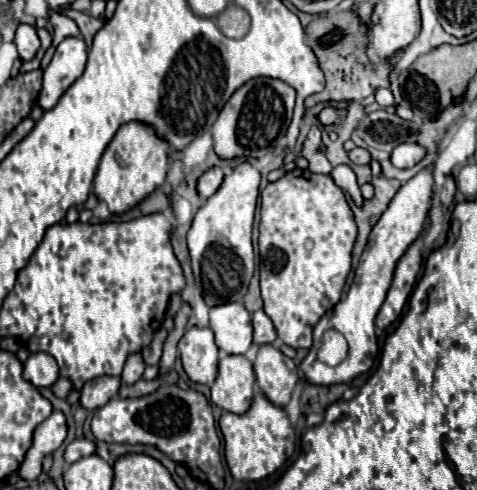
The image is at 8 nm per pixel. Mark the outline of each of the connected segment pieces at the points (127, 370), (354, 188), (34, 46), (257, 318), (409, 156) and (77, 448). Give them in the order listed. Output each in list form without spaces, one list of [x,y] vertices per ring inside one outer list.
[[[141,354],[129,356],[129,360],[125,362],[125,368],[121,372],[121,382],[127,384],[127,386],[135,384],[143,376],[143,370],[145,370],[145,362],[143,362]]]
[[[337,166],[337,168],[331,172],[331,178],[335,180],[335,184],[337,184],[343,192],[347,192],[347,194],[353,198],[353,202],[355,202],[357,206],[363,206],[363,196],[361,196],[361,192],[359,192],[359,184],[357,184],[355,174],[353,174],[353,170],[351,170],[349,166]]]
[[[21,24],[17,28],[17,34],[15,34],[15,46],[19,50],[21,60],[35,58],[37,50],[39,50],[39,38],[37,38],[35,28],[29,26],[29,24]]]
[[[257,310],[253,314],[253,344],[261,346],[261,344],[271,344],[277,338],[273,322],[269,320],[269,316],[263,310]]]
[[[399,144],[391,152],[391,164],[395,168],[411,168],[425,156],[425,150],[419,144]]]
[[[73,440],[63,452],[63,460],[65,460],[65,464],[73,464],[75,460],[89,456],[93,452],[95,452],[95,444],[91,440]]]

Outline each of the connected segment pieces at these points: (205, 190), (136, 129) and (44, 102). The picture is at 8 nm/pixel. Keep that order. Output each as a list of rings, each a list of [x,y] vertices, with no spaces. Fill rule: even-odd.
[[[213,168],[213,170],[207,170],[205,174],[201,174],[199,182],[197,182],[199,196],[203,200],[209,198],[213,192],[217,192],[217,188],[221,186],[221,180],[223,180],[223,172],[219,168]]]
[[[139,120],[127,122],[117,130],[115,138],[103,152],[97,174],[95,174],[93,190],[99,200],[107,202],[111,212],[123,214],[135,204],[139,204],[145,196],[149,196],[149,192],[153,192],[157,184],[165,182],[167,160],[169,160],[169,142],[159,138],[153,126]],[[115,154],[119,154],[125,160],[125,166],[117,164]]]
[[[81,36],[65,38],[51,60],[51,64],[43,70],[43,88],[39,92],[39,106],[43,110],[51,110],[63,92],[83,74],[87,62],[87,46]]]

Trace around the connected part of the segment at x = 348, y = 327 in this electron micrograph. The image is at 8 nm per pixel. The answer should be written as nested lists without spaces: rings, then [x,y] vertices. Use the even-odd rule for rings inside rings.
[[[423,168],[419,174],[415,174],[411,180],[407,180],[397,194],[393,196],[393,200],[389,202],[387,210],[381,214],[381,218],[377,220],[377,224],[373,226],[367,246],[361,254],[359,266],[355,270],[355,280],[347,292],[345,302],[339,302],[333,310],[329,310],[315,326],[313,330],[313,346],[307,352],[307,356],[301,362],[301,370],[303,376],[309,384],[319,384],[319,386],[331,386],[331,384],[341,384],[341,382],[349,382],[355,376],[367,372],[373,368],[379,346],[377,346],[377,336],[375,336],[375,316],[377,310],[381,308],[385,294],[391,286],[391,278],[395,272],[395,264],[399,262],[399,258],[405,254],[405,250],[409,248],[409,244],[421,234],[425,220],[427,220],[427,212],[429,212],[429,202],[433,196],[433,170],[431,168]],[[325,330],[337,330],[345,336],[345,340],[349,342],[349,356],[339,364],[339,366],[327,366],[325,362],[317,360],[317,352],[321,346],[321,336]]]

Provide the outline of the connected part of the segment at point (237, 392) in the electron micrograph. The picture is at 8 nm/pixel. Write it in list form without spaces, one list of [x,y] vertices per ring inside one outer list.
[[[237,354],[223,356],[219,360],[217,378],[211,386],[211,400],[233,414],[243,414],[249,410],[255,394],[255,372],[253,364]]]

